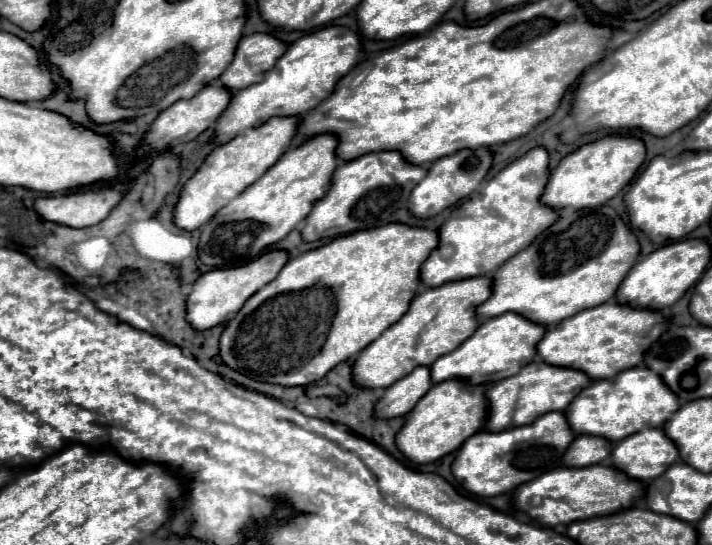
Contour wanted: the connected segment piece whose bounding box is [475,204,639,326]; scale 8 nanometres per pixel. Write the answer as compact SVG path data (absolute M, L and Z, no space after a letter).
M611 206L585 210L565 208L557 222L541 232L533 244L509 258L491 274L491 296L477 306L477 318L515 312L539 326L553 326L581 310L609 302L625 272L639 256L639 242Z

